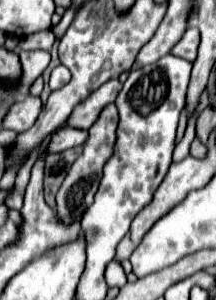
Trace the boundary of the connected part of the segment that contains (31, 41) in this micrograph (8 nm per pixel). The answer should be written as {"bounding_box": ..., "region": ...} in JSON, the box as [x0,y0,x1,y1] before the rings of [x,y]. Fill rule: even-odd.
{"bounding_box":[19,31,55,51],"region":[[[39,31],[33,35],[27,35],[19,41],[19,49],[43,49],[43,51],[51,51],[55,43],[55,35],[53,31]]]}

